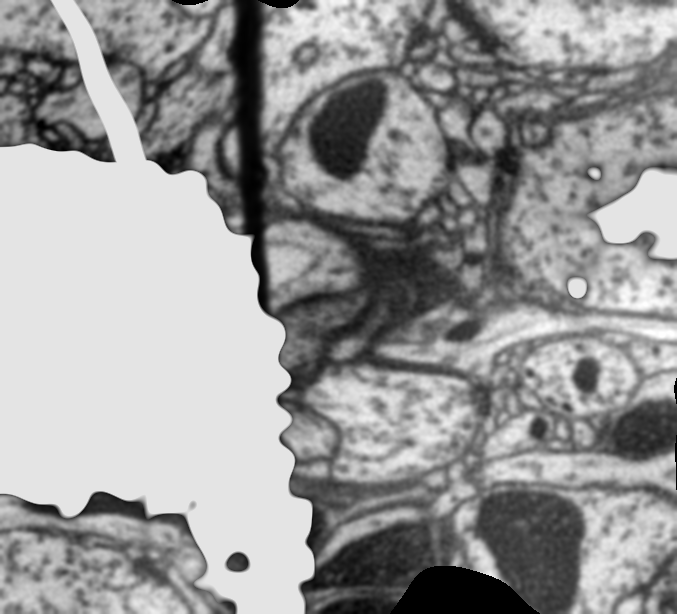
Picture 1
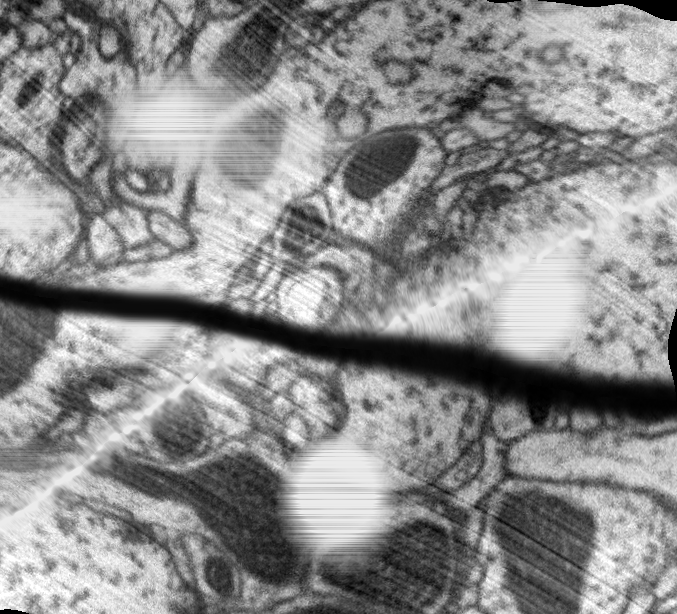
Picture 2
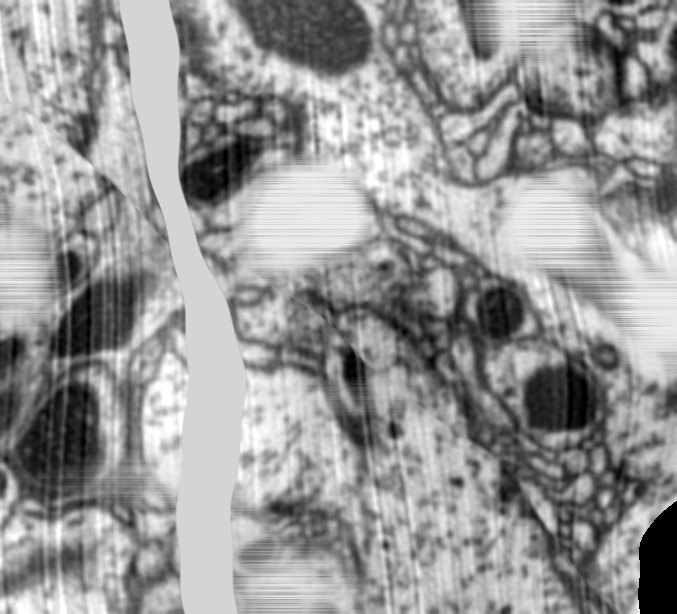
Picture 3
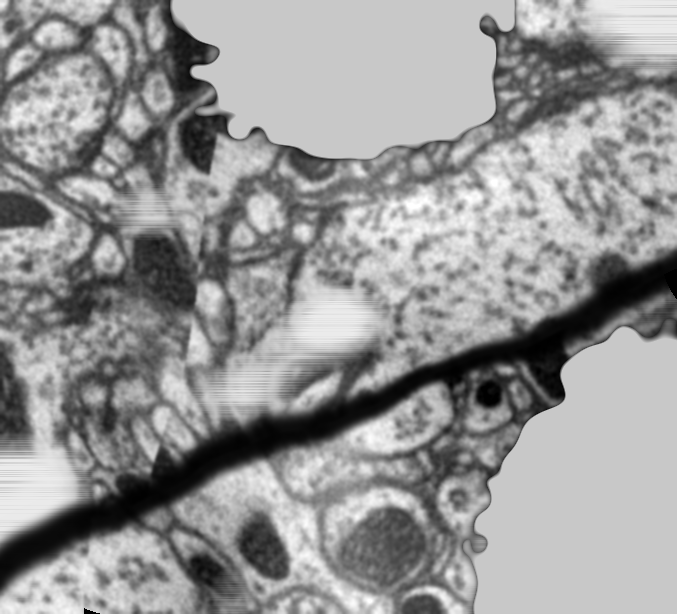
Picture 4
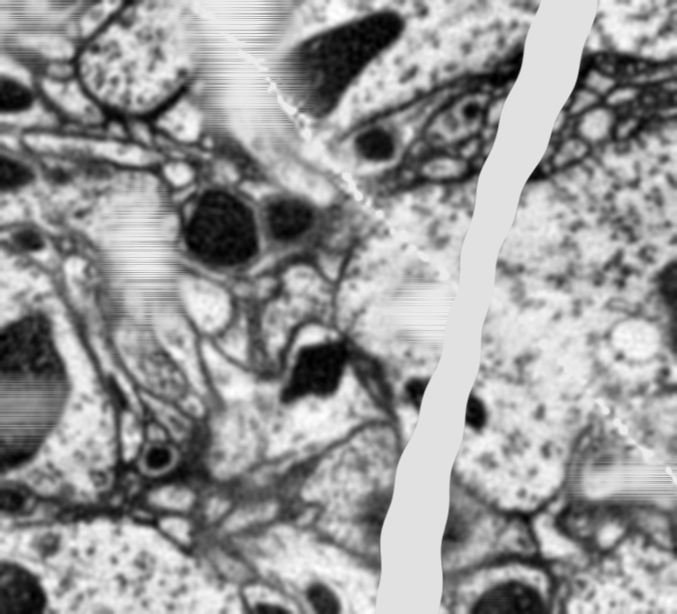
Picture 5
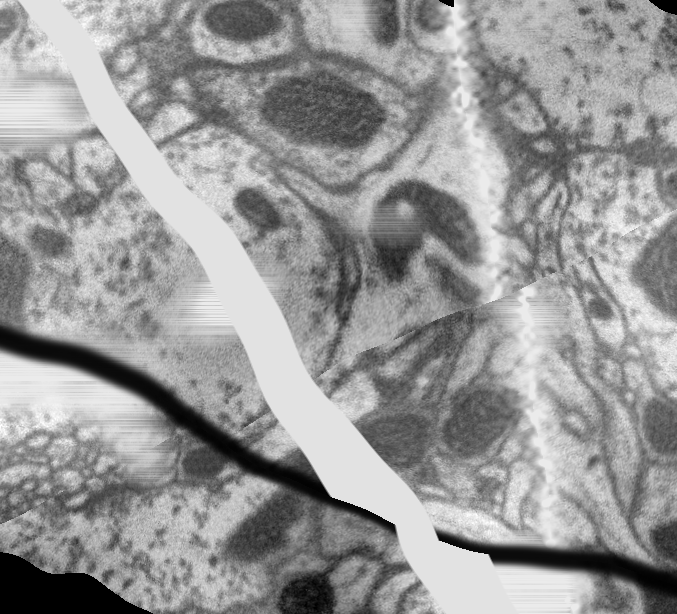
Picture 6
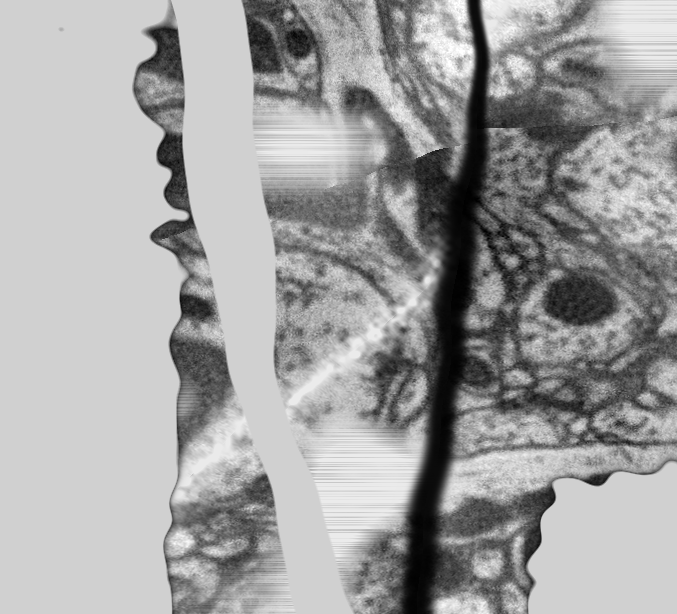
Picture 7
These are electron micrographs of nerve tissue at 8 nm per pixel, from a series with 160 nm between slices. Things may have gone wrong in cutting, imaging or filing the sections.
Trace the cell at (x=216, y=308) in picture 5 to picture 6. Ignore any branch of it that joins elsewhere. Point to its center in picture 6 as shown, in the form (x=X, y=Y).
(x=582, y=470)

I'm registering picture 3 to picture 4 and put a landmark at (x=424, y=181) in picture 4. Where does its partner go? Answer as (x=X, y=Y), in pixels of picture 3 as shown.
(x=487, y=436)

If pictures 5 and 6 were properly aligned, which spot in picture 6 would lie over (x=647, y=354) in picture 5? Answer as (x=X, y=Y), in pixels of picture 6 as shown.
(x=39, y=261)

